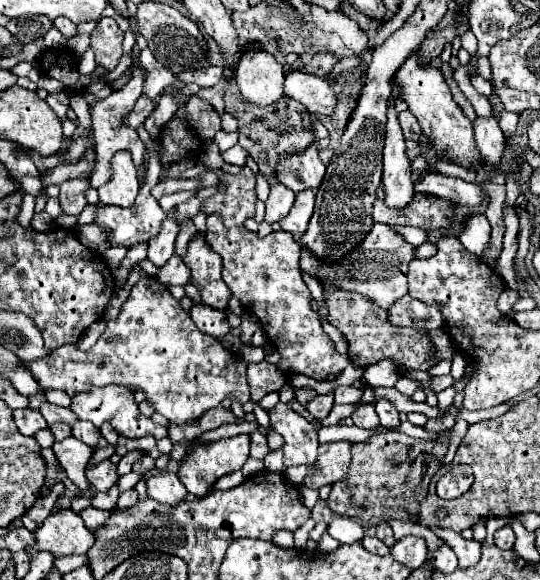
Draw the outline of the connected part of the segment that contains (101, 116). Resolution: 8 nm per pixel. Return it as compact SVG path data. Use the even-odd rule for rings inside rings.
M134 44L134 48L132 48L132 66L130 66L130 68L132 68L132 78L130 78L130 82L128 82L122 90L112 92L108 98L96 100L96 102L90 104L92 134L94 134L94 142L96 142L96 152L98 152L96 174L90 176L90 184L92 184L94 188L98 188L100 184L110 181L110 178L112 177L112 169L109 165L110 158L112 158L118 150L128 150L128 152L132 154L132 160L134 160L138 172L140 172L140 168L142 168L142 164L144 164L144 144L142 144L142 140L140 140L140 136L138 136L136 130L124 126L124 118L122 118L122 116L126 116L128 110L132 110L134 102L136 102L136 100L140 98L140 94L142 94L144 74L142 74L142 70L138 68L138 60L140 60L140 46Z

